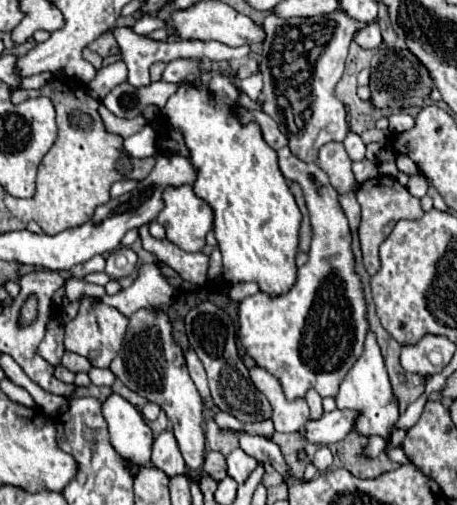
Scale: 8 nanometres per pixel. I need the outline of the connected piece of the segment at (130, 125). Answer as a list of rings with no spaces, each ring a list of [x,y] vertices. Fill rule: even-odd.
[[[100,106],[100,108],[98,108],[98,114],[100,114],[100,118],[102,118],[102,122],[104,122],[106,130],[108,130],[108,132],[112,132],[112,134],[118,134],[118,136],[122,136],[122,138],[132,136],[134,132],[138,132],[138,130],[146,124],[146,120],[144,120],[142,116],[132,118],[132,120],[116,118],[116,116],[114,116],[110,110],[106,110],[104,106]]]

